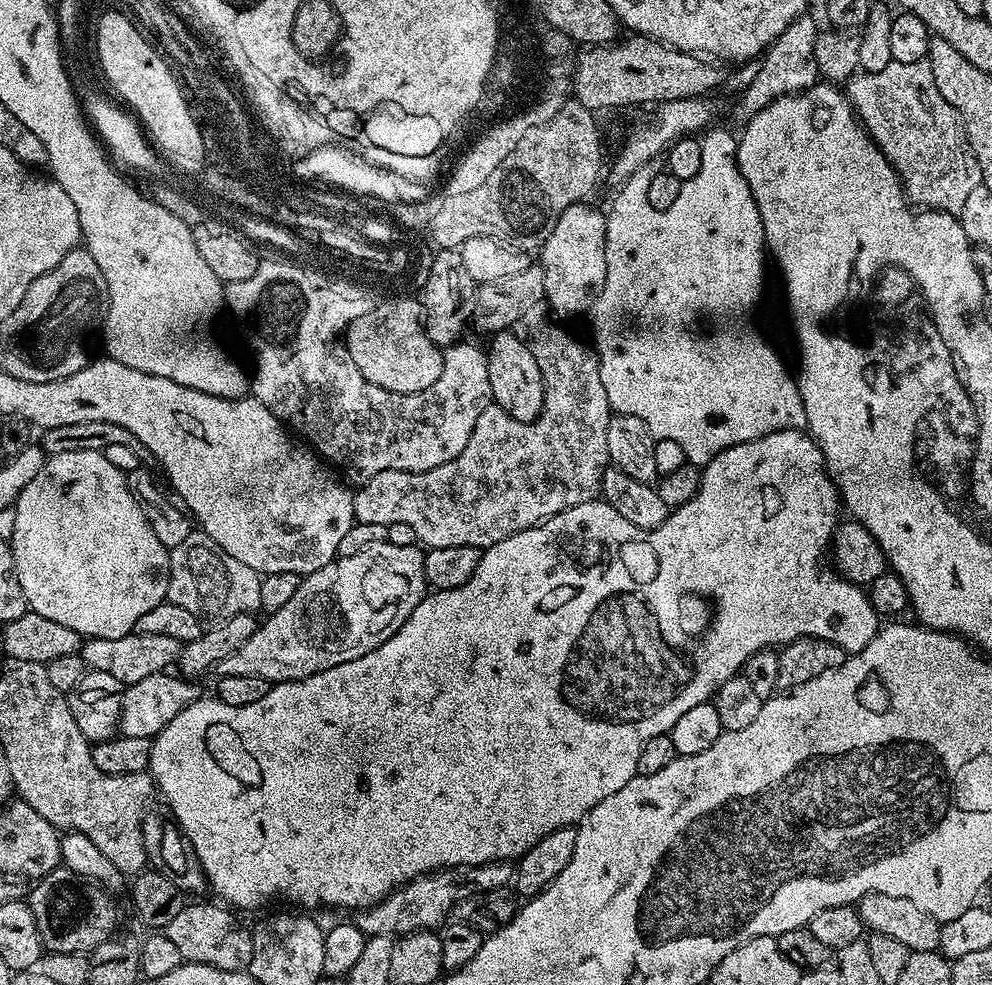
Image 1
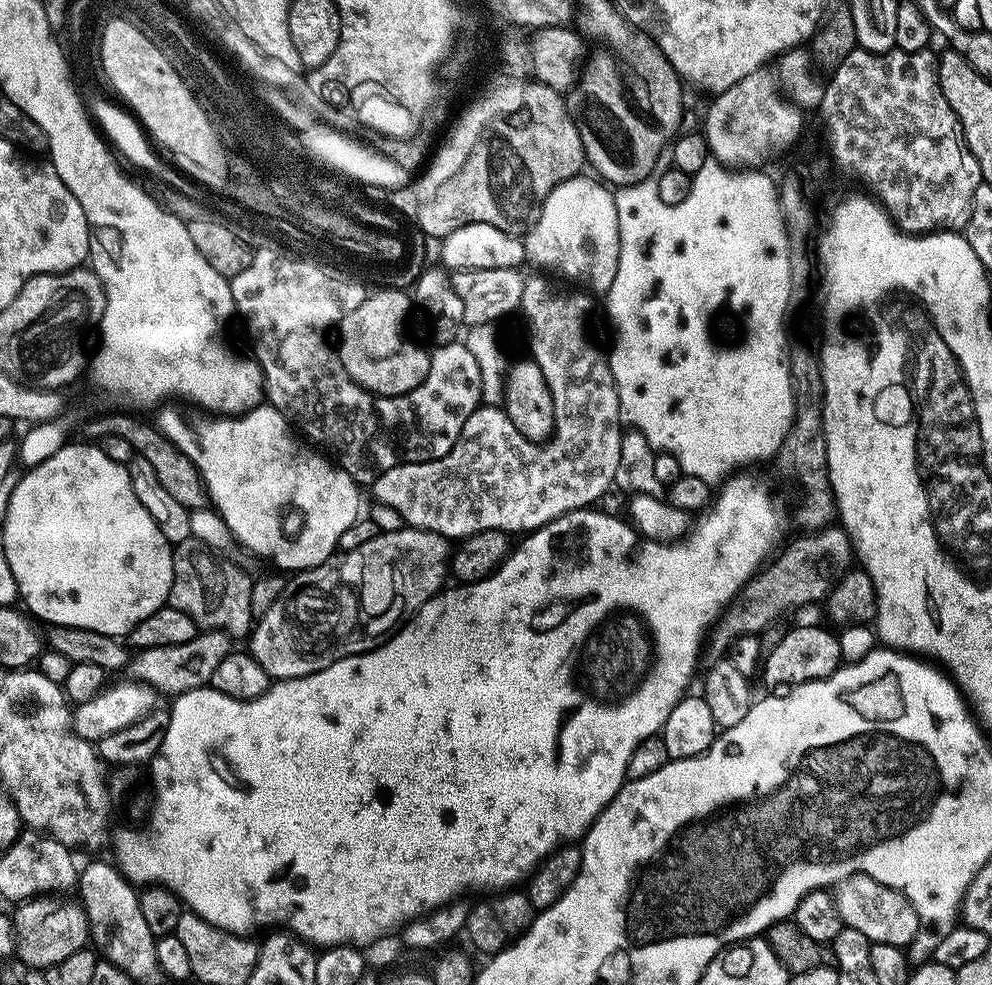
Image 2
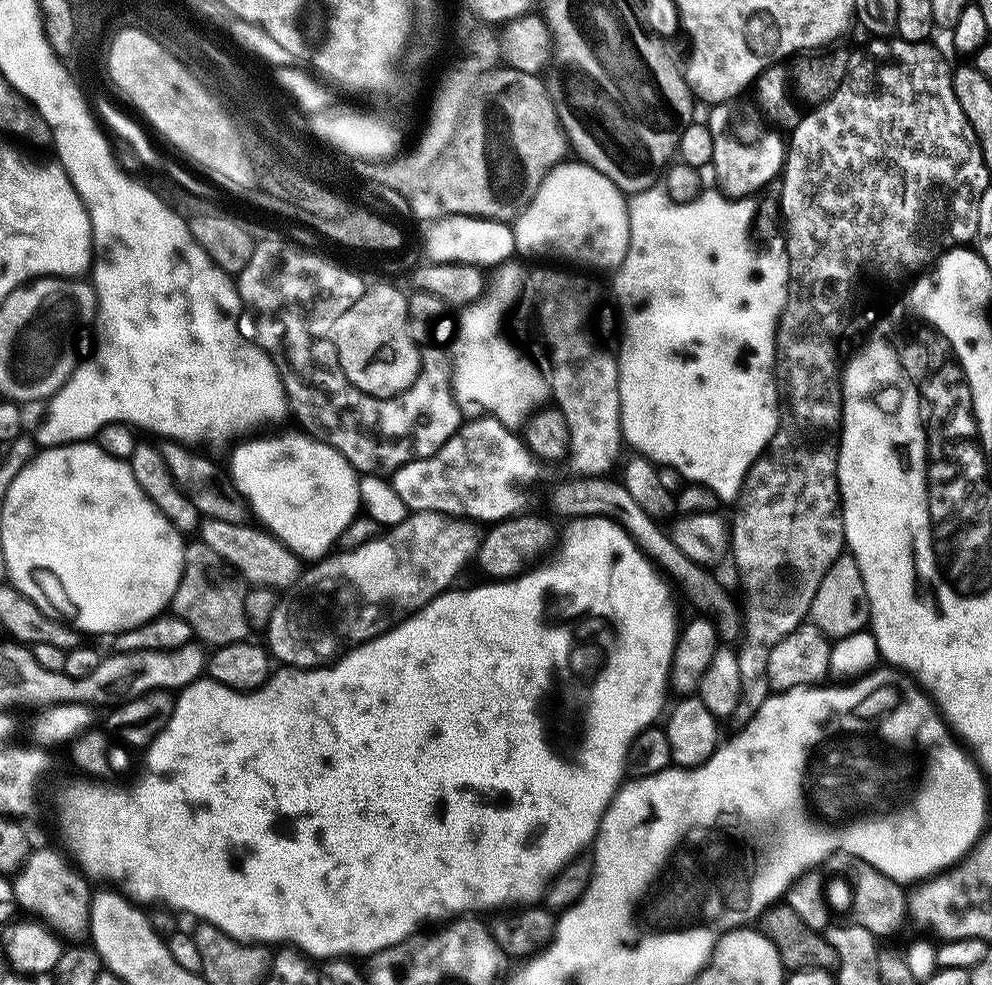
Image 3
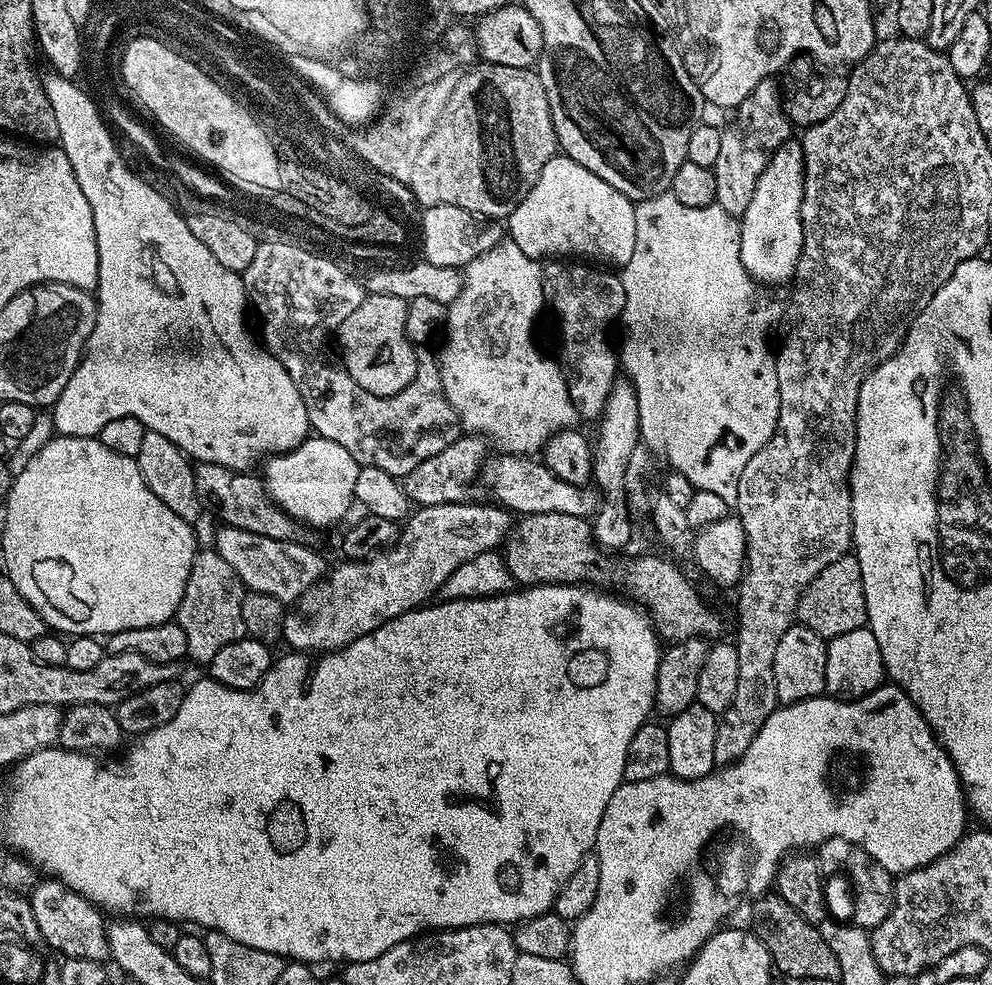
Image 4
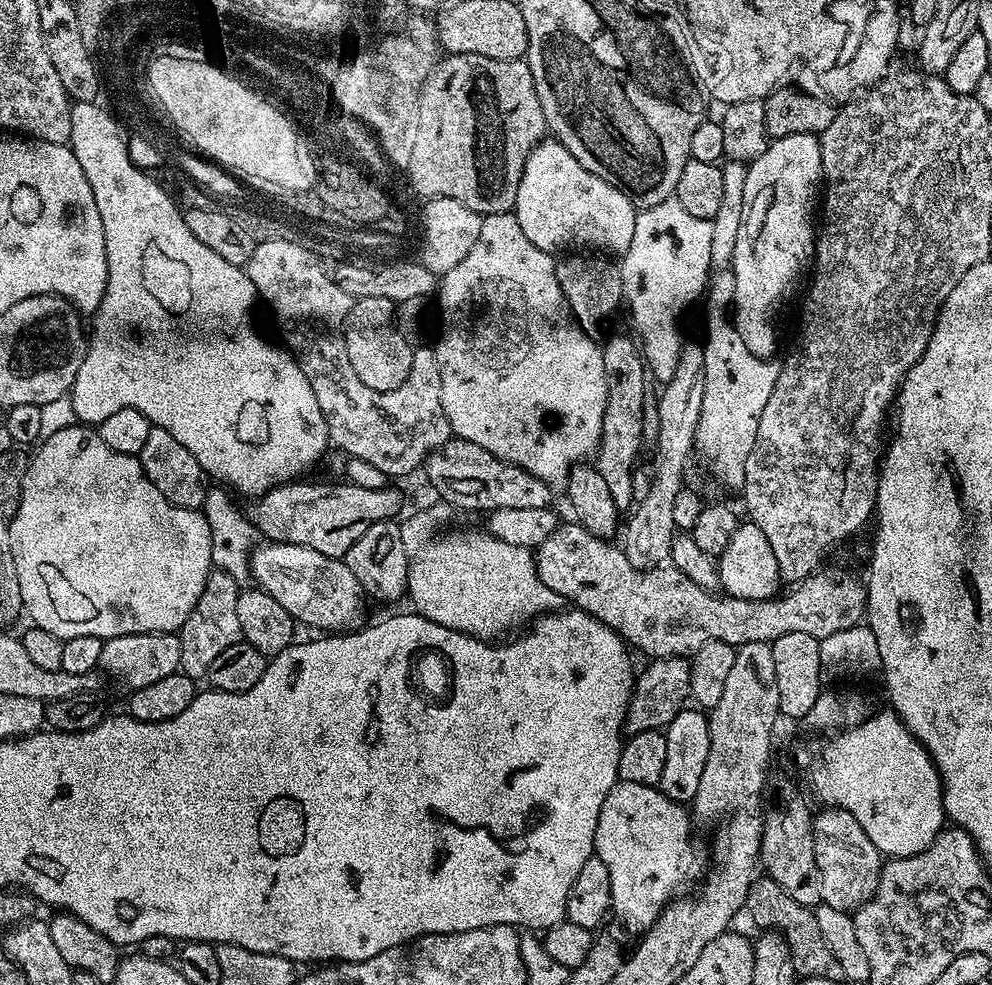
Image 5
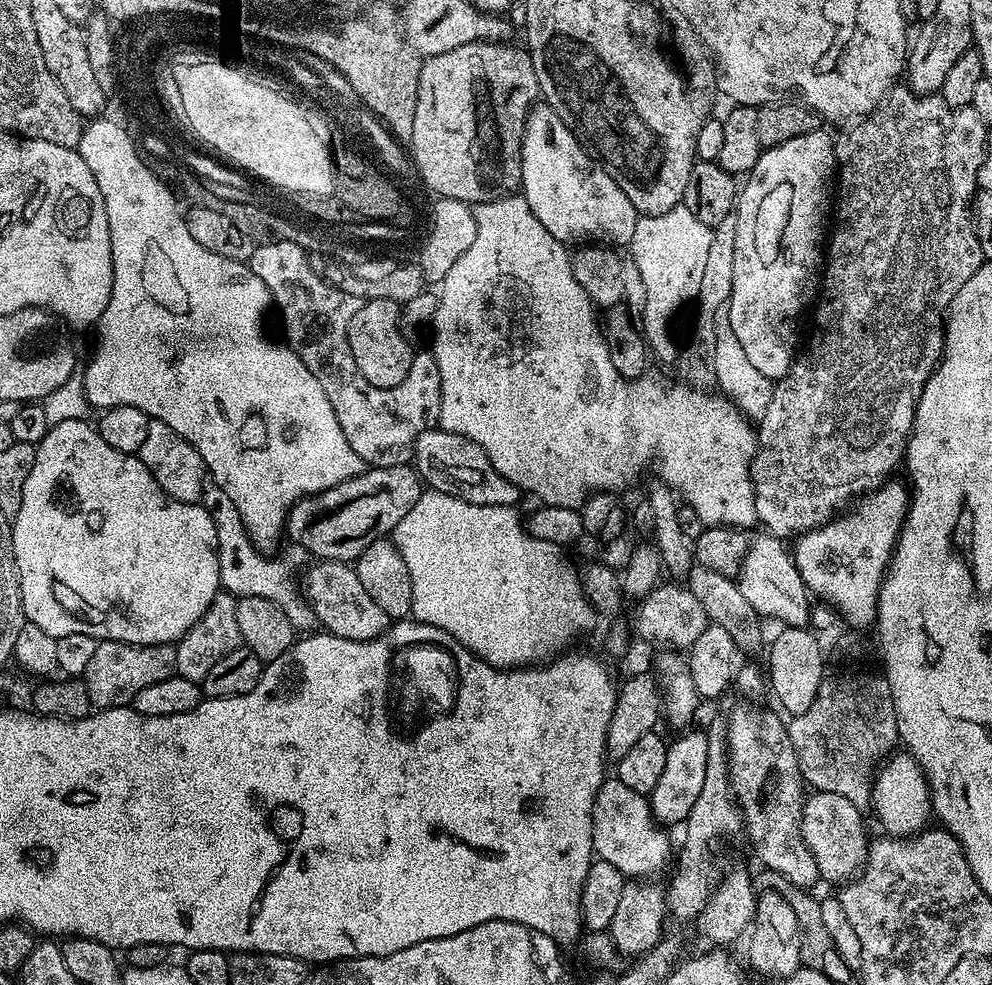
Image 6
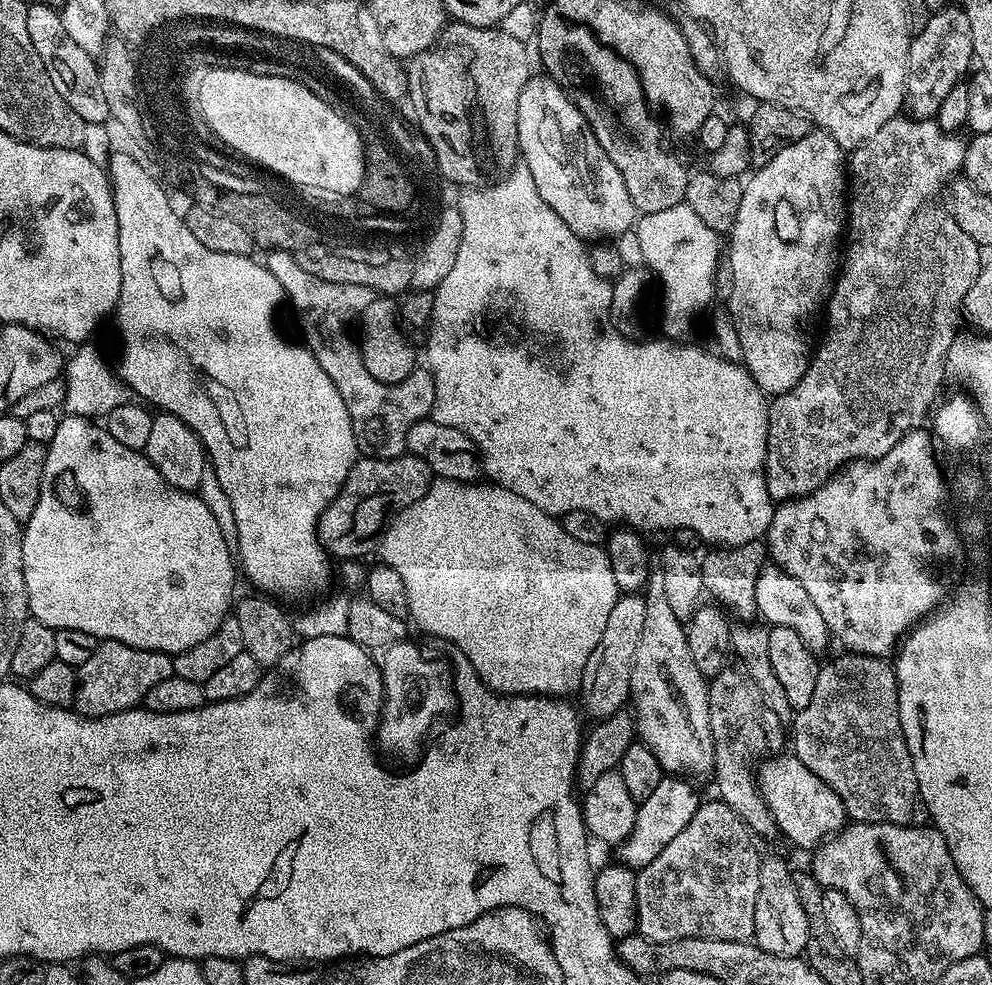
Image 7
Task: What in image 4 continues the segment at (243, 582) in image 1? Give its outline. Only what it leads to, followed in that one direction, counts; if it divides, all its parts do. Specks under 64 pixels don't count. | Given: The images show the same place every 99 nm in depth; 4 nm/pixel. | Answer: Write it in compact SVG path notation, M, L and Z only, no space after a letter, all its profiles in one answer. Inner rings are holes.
M215 550L197 551L190 578L186 578L186 590L182 594L182 602L178 606L174 623L182 626L186 633L187 659L197 660L200 666L207 666L222 650L222 646L230 646L230 642L245 639L242 622L242 602L246 589L242 578L235 573L234 567Z

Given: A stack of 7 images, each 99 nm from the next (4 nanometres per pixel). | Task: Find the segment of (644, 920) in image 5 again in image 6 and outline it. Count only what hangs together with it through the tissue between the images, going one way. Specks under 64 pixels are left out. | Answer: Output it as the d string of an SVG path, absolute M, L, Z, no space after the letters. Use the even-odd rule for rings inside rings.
M605 779L592 807L592 847L599 859L610 862L610 866L614 866L626 878L651 877L648 875L658 871L668 860L668 836L663 831L667 832L658 826L658 821L652 814L651 803L642 794L622 786L620 780Z

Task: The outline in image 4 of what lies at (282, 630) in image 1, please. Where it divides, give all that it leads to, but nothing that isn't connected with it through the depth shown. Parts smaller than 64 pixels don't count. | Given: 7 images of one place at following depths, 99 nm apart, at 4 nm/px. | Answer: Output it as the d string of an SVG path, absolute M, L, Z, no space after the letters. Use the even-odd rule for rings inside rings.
M492 502L476 503L417 507L403 521L395 544L362 560L345 559L344 564L338 565L333 572L331 569L314 586L307 588L285 611L283 643L288 643L289 649L305 654L327 654L343 650L347 644L378 630L386 622L411 612L413 608L427 605L435 597L432 595L443 589L450 574L454 574L458 566L470 562L478 554L499 549L514 527L513 513L507 508Z

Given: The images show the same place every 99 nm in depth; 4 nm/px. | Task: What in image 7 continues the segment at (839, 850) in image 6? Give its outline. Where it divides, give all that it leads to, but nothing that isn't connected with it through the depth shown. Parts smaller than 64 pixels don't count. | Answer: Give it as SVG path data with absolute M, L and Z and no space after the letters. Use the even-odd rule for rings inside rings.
M794 754L771 757L759 765L758 783L768 809L776 819L779 833L800 848L815 850L830 836L836 835L846 824L842 798L818 778Z

